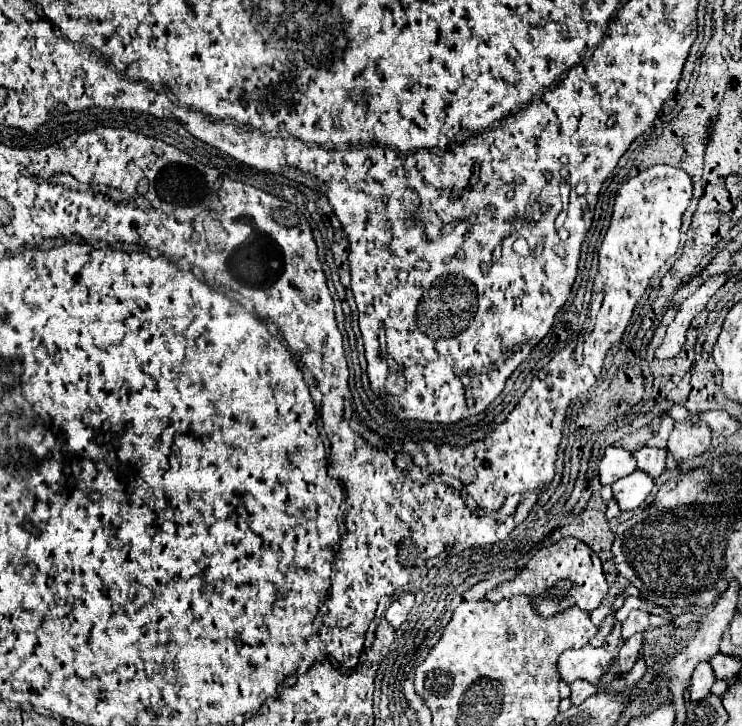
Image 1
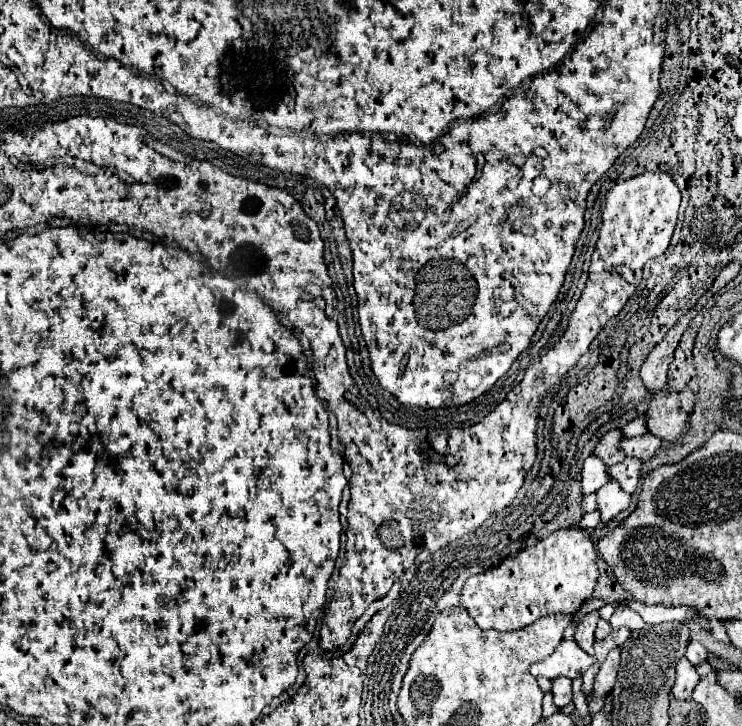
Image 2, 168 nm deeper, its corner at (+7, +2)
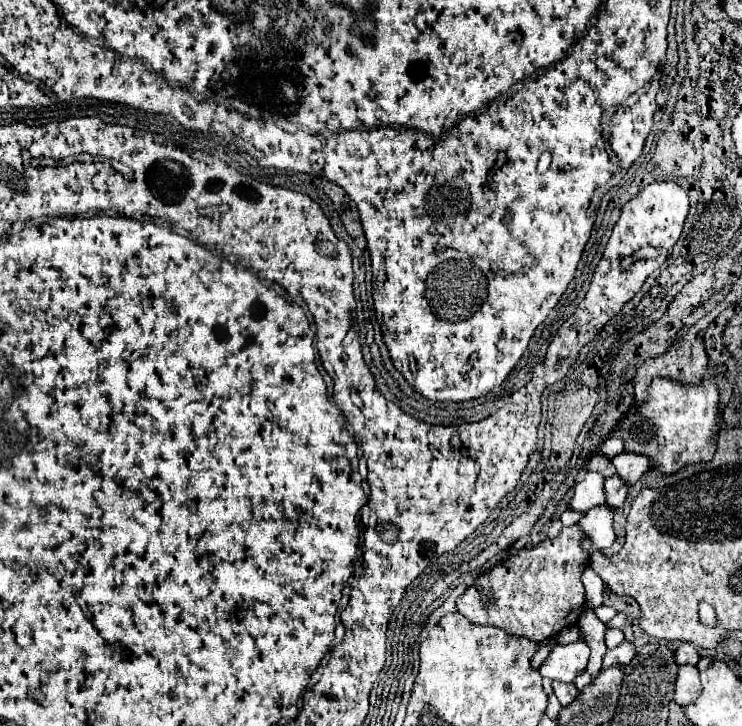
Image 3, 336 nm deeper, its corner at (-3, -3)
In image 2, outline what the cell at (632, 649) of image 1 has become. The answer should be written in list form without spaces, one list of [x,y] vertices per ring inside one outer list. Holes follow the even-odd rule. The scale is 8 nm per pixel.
[[[614,648],[606,660],[602,662],[596,678],[594,678],[594,688],[592,688],[592,696],[600,698],[600,696],[608,696],[614,682],[616,682],[616,672],[620,666],[620,648]]]

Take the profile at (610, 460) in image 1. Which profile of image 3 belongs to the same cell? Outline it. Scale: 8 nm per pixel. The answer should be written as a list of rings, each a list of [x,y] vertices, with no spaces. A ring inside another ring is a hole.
[[[586,471],[584,479],[576,485],[574,497],[570,501],[570,509],[586,513],[588,509],[602,505],[606,501],[604,493],[604,475],[598,471]]]

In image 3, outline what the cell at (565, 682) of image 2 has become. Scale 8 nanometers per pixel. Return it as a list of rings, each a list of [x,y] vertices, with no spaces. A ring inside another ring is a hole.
[[[554,681],[554,695],[558,697],[558,701],[562,703],[562,707],[568,707],[576,695],[578,695],[578,689],[574,683],[560,683],[560,681]]]

